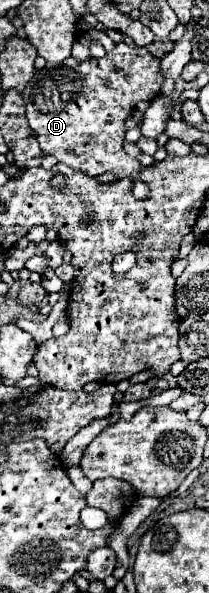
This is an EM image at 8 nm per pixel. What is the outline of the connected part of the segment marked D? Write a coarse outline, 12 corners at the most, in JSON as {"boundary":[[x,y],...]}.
{"boundary":[[116,43],[46,63],[22,99],[44,155],[136,179],[124,121],[160,59]]}

